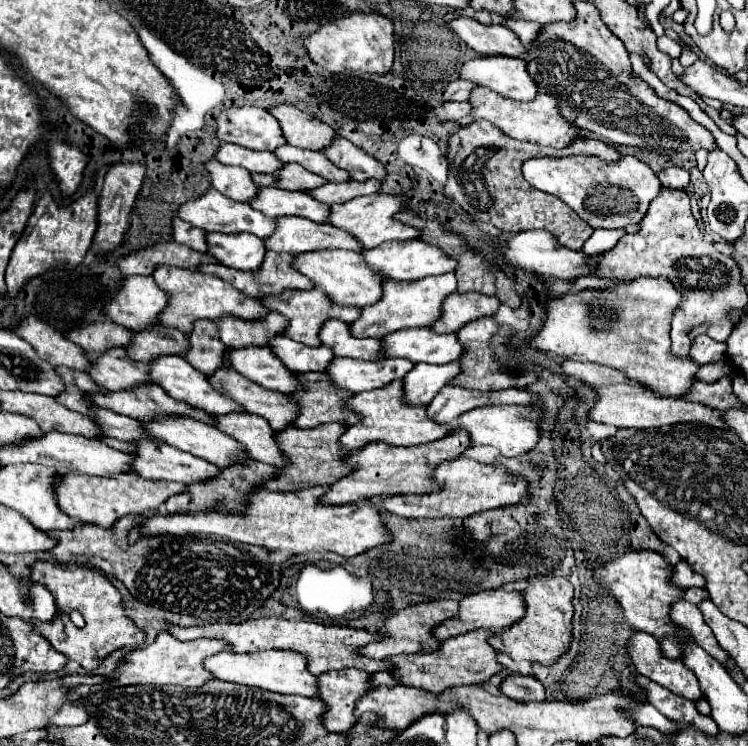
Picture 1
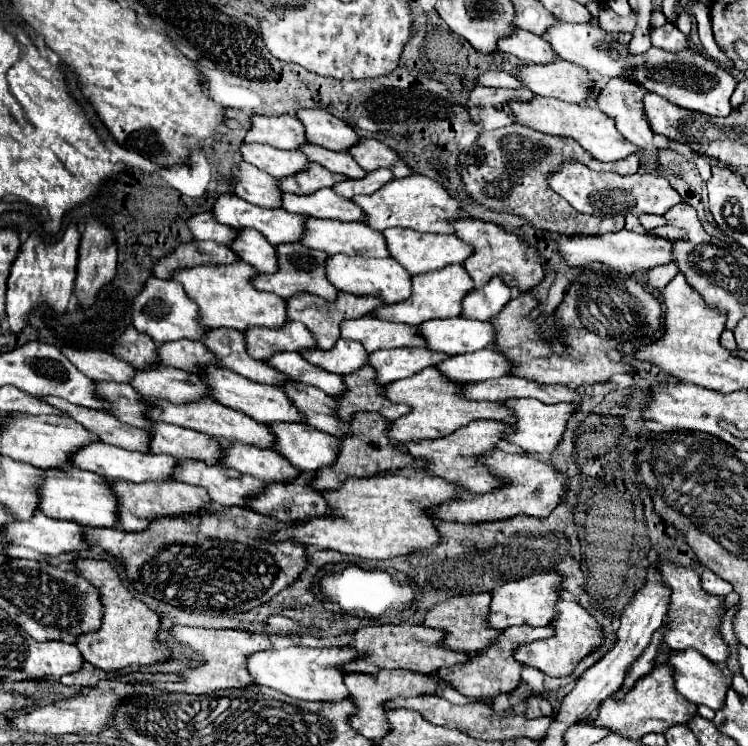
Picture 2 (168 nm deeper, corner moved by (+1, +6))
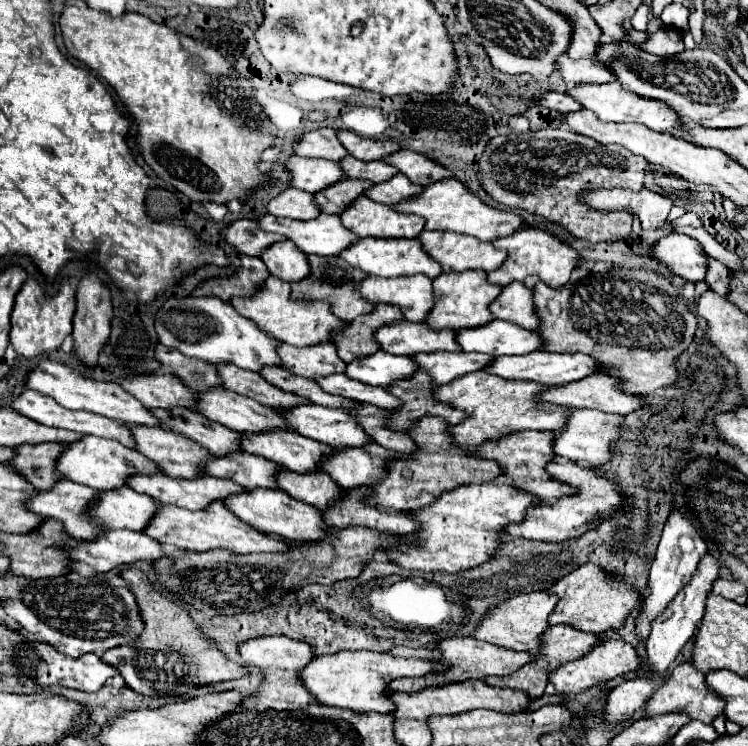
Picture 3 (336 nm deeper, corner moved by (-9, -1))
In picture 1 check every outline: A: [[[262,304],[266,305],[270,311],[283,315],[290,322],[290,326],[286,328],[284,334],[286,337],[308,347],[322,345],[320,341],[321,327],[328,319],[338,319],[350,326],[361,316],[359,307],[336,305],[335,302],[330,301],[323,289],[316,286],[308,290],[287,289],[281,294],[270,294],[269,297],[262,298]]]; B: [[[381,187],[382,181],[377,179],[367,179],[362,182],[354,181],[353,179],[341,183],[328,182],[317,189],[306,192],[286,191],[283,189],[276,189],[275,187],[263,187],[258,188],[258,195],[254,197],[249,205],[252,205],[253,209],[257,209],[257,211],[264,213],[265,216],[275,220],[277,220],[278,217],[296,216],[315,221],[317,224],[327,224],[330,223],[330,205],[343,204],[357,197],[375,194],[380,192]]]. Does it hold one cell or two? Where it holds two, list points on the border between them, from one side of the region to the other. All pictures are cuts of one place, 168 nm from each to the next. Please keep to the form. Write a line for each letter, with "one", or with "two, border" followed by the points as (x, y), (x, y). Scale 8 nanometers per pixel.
A: one
B: two, border (305, 192), (317, 199), (329, 206)

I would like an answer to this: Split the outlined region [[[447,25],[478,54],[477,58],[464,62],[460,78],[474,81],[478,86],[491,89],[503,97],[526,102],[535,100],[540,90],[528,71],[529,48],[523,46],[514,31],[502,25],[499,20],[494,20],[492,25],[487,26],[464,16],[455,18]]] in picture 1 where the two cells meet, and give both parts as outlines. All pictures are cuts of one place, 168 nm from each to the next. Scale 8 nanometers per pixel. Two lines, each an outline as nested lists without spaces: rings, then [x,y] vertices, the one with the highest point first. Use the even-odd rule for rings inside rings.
[[[463,16],[455,18],[447,25],[469,48],[473,49],[473,52],[476,52],[478,56],[502,56],[528,59],[529,48],[525,48],[521,40],[516,37],[516,33],[502,25],[499,20],[494,20],[492,25],[487,26],[477,20]]]
[[[478,56],[464,62],[460,78],[474,81],[499,95],[518,101],[534,101],[540,93],[528,71],[528,59]]]

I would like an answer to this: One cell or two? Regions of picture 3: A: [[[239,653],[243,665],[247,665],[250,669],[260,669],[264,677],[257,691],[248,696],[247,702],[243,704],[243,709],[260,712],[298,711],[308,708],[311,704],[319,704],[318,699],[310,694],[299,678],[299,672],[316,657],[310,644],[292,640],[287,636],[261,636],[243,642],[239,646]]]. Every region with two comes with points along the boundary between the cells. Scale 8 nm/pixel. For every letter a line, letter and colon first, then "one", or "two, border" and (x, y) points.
A: one

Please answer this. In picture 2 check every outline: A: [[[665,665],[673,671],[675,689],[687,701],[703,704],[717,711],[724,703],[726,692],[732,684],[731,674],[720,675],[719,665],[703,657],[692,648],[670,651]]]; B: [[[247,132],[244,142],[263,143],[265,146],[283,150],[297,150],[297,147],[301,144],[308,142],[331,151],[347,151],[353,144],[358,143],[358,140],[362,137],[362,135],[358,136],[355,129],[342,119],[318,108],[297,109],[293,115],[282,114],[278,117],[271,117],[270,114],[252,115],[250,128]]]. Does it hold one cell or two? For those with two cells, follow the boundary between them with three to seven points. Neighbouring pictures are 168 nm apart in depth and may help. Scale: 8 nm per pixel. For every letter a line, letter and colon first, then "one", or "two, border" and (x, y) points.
A: one
B: two, border (291, 115), (299, 120), (307, 141)

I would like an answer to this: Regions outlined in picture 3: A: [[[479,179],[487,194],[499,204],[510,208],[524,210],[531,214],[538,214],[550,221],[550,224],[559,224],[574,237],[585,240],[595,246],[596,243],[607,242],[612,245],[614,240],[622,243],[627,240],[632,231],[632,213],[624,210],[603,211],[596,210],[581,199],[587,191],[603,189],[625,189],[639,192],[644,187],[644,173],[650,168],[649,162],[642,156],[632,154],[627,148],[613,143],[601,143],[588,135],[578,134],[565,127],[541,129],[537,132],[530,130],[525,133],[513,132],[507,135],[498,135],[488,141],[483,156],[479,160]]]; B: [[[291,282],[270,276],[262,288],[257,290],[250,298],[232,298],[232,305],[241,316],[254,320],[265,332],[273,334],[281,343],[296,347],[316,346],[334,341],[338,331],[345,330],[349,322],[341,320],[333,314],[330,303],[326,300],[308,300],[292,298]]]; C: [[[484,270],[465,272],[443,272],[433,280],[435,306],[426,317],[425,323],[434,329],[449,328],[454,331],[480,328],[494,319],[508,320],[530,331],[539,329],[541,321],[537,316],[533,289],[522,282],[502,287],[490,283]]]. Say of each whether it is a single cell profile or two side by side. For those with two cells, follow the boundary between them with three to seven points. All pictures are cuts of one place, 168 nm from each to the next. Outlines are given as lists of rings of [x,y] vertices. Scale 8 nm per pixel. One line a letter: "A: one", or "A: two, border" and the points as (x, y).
A: one
B: one
C: two, border (503, 287), (488, 306), (495, 318)

